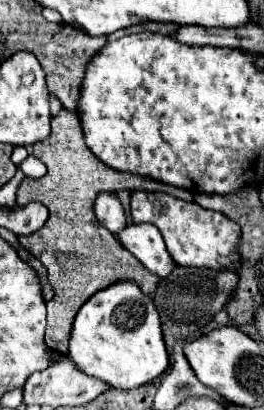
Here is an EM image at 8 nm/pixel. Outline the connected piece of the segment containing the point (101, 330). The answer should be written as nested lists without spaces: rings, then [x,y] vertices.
[[[117,282],[111,288],[93,294],[75,316],[69,350],[53,352],[51,364],[65,358],[71,360],[83,374],[119,390],[139,388],[155,380],[169,364],[155,304],[133,282]]]

